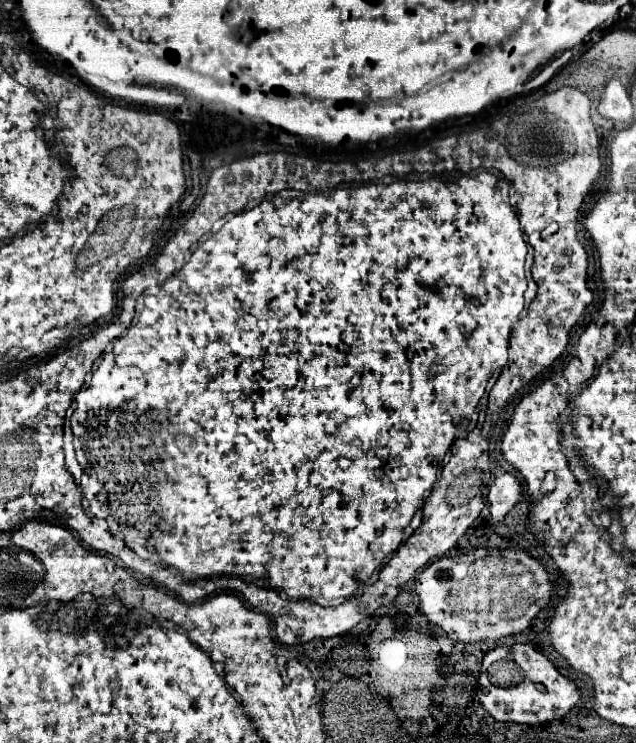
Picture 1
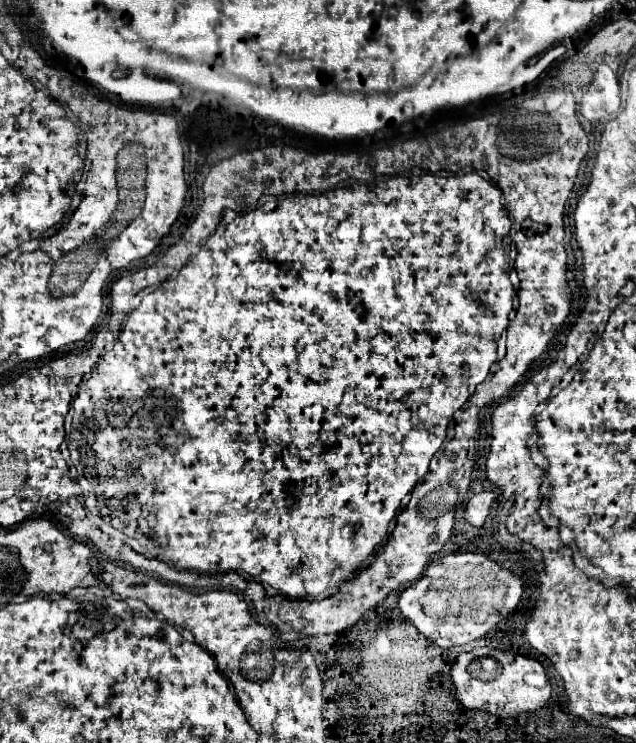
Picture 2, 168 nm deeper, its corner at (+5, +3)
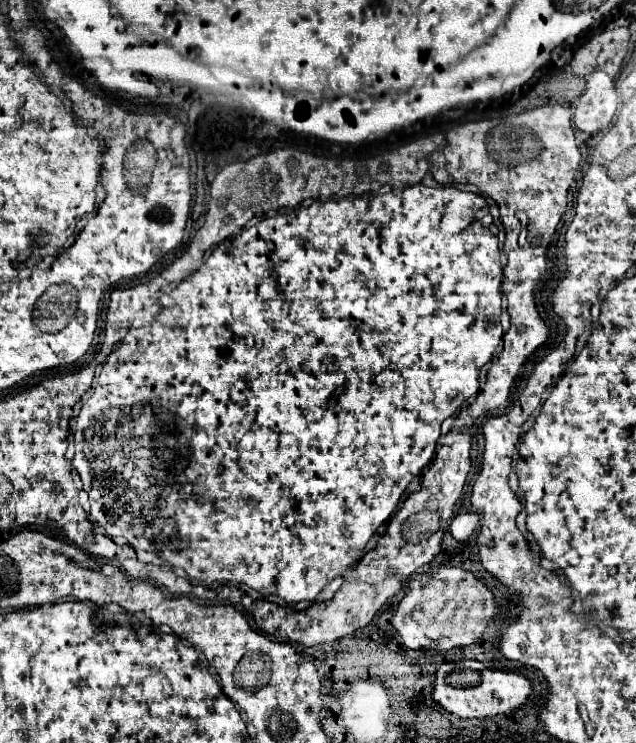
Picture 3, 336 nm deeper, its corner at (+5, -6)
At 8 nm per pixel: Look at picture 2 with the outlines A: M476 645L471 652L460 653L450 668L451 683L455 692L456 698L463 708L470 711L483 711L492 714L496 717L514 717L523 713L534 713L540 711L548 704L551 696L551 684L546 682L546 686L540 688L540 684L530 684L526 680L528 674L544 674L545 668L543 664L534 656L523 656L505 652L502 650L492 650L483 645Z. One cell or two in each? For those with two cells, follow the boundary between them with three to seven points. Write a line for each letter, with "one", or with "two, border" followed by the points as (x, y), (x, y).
A: one

